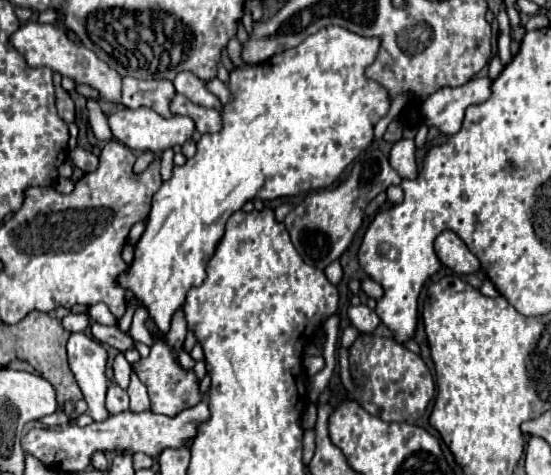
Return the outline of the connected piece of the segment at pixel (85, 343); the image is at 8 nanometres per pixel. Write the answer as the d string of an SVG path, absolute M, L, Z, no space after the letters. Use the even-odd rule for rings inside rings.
M71 334L65 348L69 368L75 374L77 384L89 404L89 414L95 422L105 420L109 416L109 412L105 410L105 392L109 384L105 376L107 350L103 348L103 344L85 334Z

